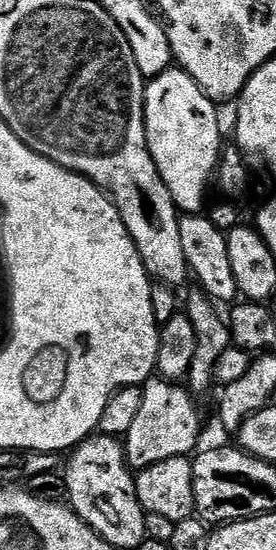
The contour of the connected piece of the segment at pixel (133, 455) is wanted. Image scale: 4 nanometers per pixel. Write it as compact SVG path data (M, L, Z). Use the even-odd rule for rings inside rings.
M153 376L144 383L142 389L142 409L139 410L130 432L123 439L124 459L136 472L150 468L162 460L191 455L201 445L197 399L183 385L165 382L163 378Z

